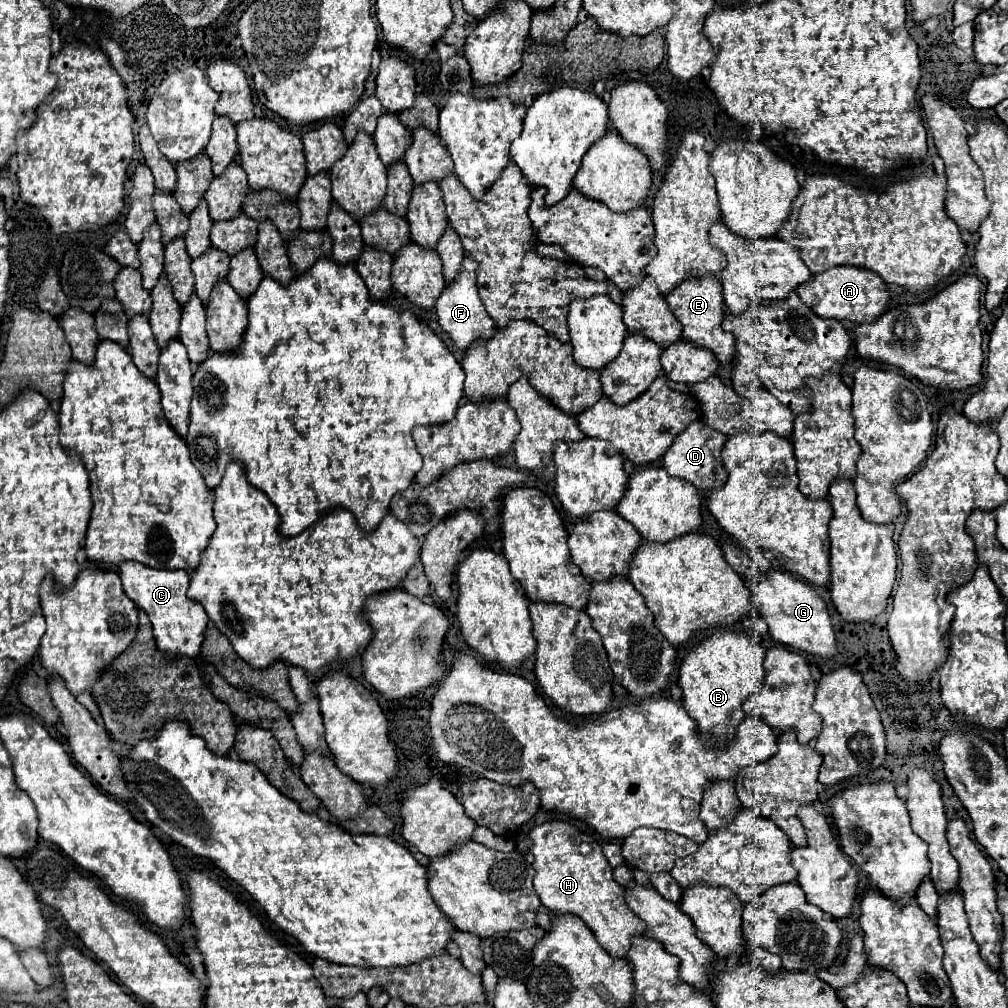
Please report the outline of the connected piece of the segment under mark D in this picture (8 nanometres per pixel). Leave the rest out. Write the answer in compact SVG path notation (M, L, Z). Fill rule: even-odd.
M692 423L682 435L676 437L674 445L666 451L666 455L662 459L662 465L672 477L680 477L684 481L690 481L700 491L718 489L728 479L722 457L720 457L726 439L728 439L726 435L722 435L720 431L710 429L706 423Z

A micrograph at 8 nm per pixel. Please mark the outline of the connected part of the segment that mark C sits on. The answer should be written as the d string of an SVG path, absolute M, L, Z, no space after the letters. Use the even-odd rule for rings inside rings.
M126 561L120 565L120 579L124 593L136 603L136 607L146 611L154 629L154 639L158 649L166 653L170 659L176 657L196 659L200 655L200 647L204 641L208 615L200 603L186 597L190 575L186 575L186 571L152 569L136 561Z

